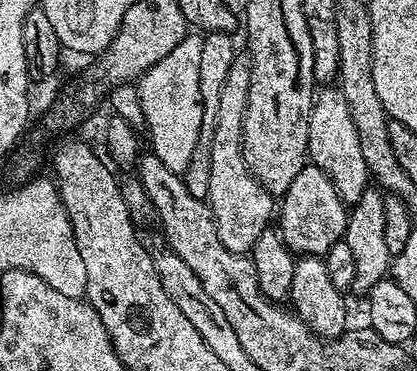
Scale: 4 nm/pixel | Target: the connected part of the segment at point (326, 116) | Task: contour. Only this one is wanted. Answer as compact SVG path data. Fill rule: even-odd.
M325 86L312 105L308 157L330 177L345 205L355 204L362 193L369 190L370 176L366 157L362 157L362 145L358 142L358 129L354 125L354 117L350 117L350 105L346 103L346 97L335 86Z

